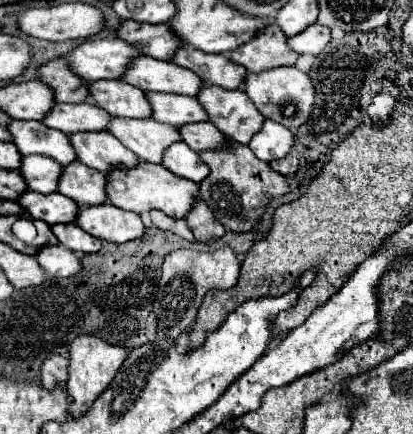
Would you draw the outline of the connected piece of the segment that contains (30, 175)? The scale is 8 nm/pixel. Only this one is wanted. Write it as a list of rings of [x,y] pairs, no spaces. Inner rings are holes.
[[[42,155],[22,157],[20,173],[30,191],[44,193],[44,195],[54,193],[58,187],[60,171],[62,171],[62,165],[58,165],[50,157],[42,157]]]

